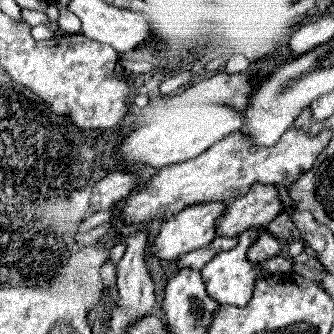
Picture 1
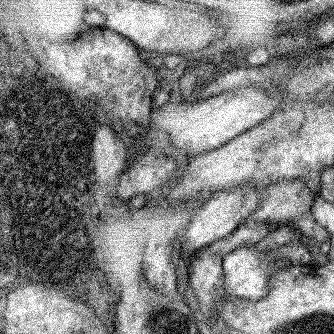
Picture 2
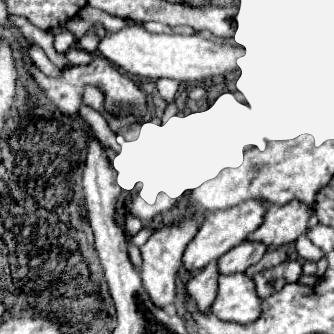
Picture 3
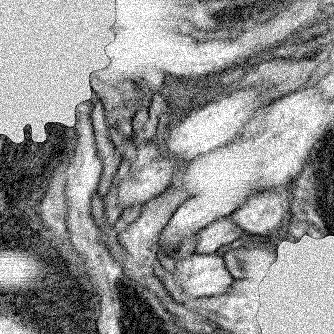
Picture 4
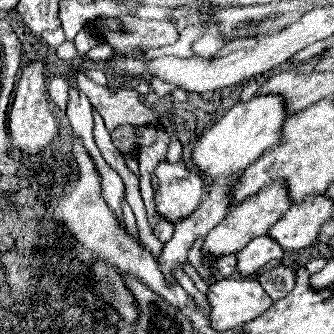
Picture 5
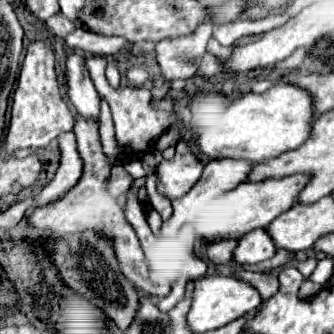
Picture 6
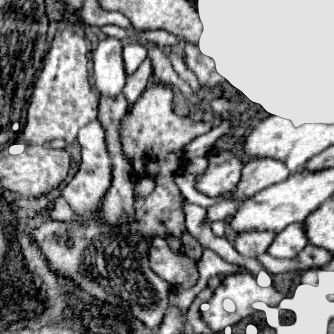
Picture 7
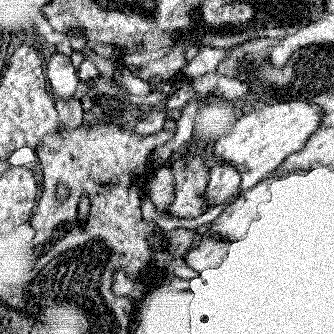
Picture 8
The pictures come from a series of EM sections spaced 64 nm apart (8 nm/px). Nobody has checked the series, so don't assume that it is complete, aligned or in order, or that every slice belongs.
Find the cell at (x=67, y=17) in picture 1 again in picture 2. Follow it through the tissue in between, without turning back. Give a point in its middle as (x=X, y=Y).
(x=95, y=20)

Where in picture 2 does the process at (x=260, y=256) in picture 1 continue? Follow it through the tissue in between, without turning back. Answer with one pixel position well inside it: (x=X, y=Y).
(x=282, y=237)

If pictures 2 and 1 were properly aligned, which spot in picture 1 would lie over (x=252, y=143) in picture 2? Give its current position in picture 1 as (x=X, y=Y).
(x=232, y=151)

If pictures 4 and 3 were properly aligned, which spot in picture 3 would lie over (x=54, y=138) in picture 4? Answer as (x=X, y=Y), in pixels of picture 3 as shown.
(x=64, y=151)

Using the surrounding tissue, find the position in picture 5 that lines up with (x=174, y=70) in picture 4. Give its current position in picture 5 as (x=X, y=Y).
(x=186, y=85)

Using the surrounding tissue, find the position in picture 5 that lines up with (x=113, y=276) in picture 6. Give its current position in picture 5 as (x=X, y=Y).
(x=123, y=285)

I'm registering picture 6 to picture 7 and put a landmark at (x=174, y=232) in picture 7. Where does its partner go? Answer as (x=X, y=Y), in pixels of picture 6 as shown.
(x=147, y=228)

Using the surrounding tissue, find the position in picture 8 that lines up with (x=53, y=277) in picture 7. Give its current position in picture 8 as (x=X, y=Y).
(x=7, y=292)

